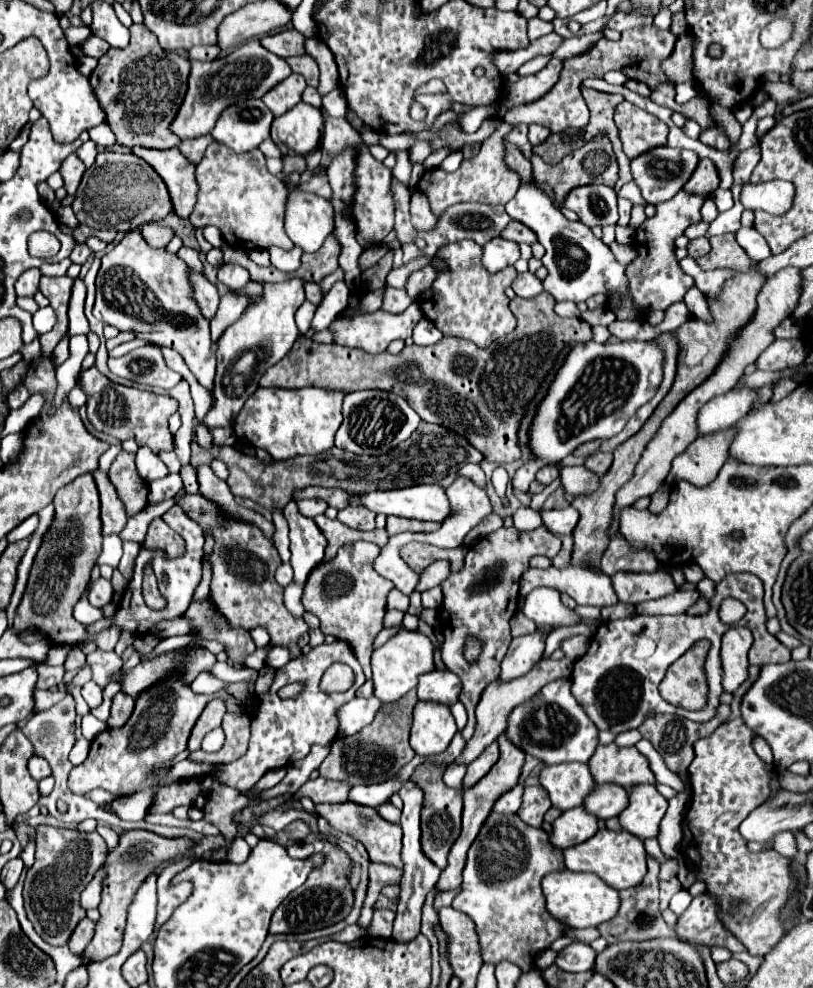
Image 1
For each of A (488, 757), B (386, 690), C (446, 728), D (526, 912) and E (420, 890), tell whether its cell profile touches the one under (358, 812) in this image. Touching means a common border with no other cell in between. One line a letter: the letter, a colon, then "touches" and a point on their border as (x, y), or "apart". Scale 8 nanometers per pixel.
A: apart
B: apart
C: apart
D: apart
E: touches (401, 846)

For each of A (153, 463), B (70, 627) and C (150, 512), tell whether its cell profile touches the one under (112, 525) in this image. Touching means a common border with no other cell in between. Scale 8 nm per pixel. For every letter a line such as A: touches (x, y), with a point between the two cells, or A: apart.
A: apart
B: touches (99, 502)
C: touches (123, 527)

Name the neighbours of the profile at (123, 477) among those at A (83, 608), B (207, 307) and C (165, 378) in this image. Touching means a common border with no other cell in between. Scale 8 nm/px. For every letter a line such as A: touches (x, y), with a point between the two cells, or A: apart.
A: apart
B: apart
C: apart

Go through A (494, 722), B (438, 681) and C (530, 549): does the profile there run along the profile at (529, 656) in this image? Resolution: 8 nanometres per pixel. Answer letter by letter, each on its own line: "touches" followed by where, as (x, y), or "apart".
A: touches (522, 674)
B: apart
C: touches (503, 657)

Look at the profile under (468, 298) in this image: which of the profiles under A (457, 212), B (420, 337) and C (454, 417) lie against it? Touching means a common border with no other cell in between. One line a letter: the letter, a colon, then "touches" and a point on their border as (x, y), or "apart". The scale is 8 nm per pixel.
A: touches (458, 241)
B: touches (434, 324)
C: touches (475, 343)

